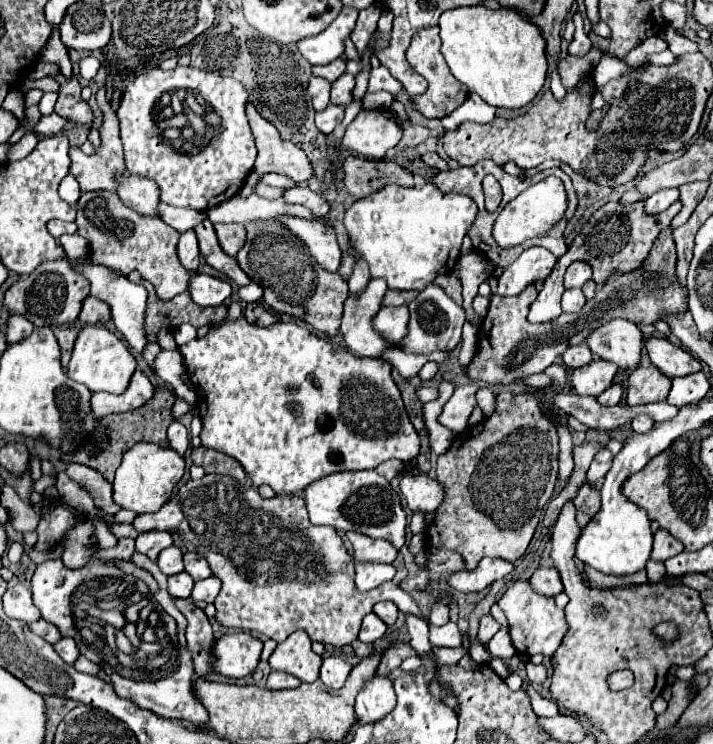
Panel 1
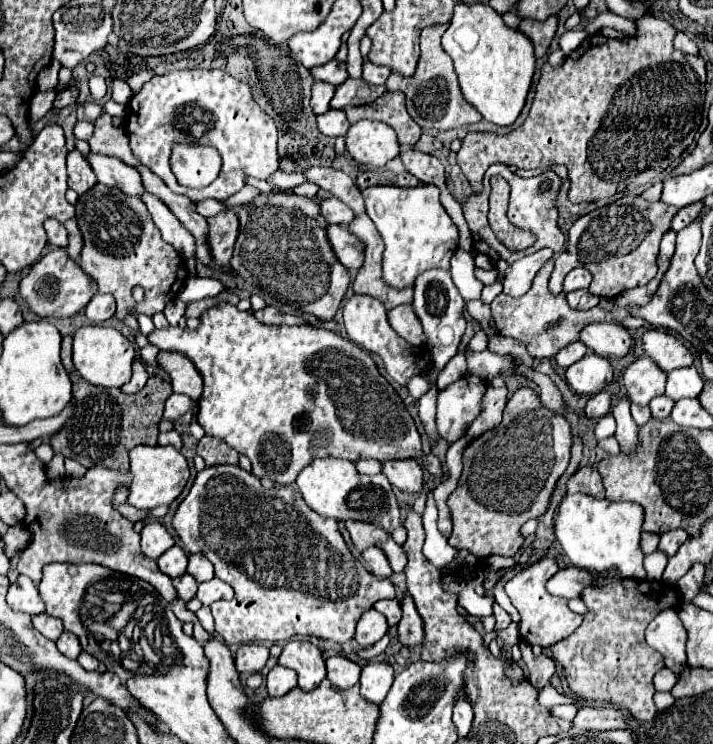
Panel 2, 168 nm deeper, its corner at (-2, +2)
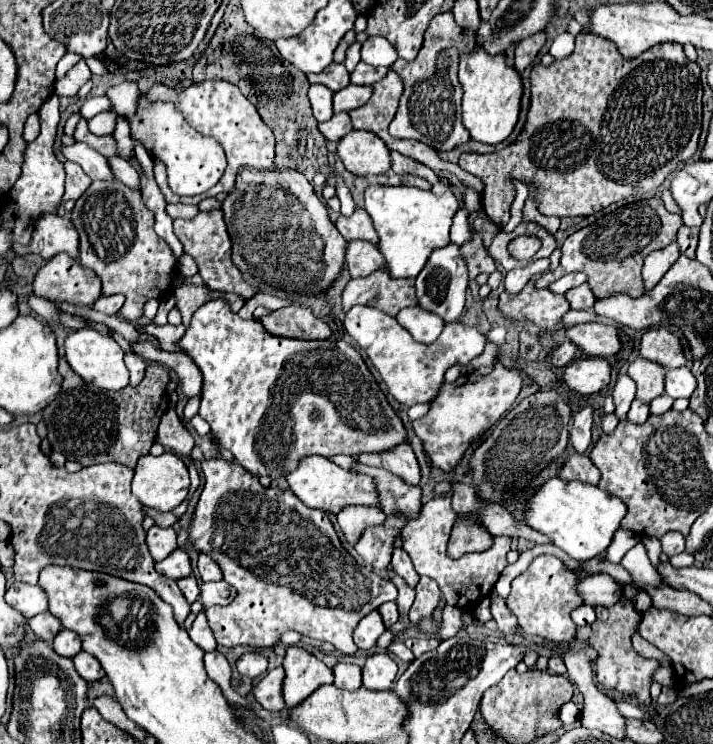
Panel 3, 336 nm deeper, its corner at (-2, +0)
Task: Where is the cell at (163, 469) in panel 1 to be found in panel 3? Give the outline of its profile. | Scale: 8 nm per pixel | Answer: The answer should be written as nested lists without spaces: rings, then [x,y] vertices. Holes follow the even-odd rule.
[[[171,451],[159,457],[153,455],[139,457],[135,467],[135,477],[133,477],[133,495],[139,499],[141,505],[157,511],[171,511],[181,501],[185,501],[187,493],[189,493],[189,471],[181,457],[177,457]]]

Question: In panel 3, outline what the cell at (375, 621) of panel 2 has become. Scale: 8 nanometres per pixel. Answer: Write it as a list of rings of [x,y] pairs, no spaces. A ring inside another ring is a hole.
[[[371,611],[369,615],[365,615],[361,619],[361,623],[357,625],[355,633],[353,633],[353,639],[355,639],[355,645],[363,651],[369,651],[371,647],[375,647],[377,639],[385,633],[385,625],[383,625],[383,619],[379,615],[379,611]]]

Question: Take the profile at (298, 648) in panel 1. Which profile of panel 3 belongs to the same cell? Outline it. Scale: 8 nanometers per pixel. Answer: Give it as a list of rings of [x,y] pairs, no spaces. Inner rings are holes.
[[[295,645],[289,647],[283,667],[285,667],[283,697],[287,701],[287,707],[295,707],[297,703],[301,703],[319,685],[333,683],[333,671],[303,647]]]

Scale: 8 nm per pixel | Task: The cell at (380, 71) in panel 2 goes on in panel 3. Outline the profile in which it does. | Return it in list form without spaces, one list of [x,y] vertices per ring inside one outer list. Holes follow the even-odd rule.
[[[359,61],[359,65],[351,73],[351,83],[355,83],[355,85],[373,85],[373,83],[381,81],[387,75],[387,71],[389,71],[387,67],[373,67],[373,65],[367,65],[367,63]]]

